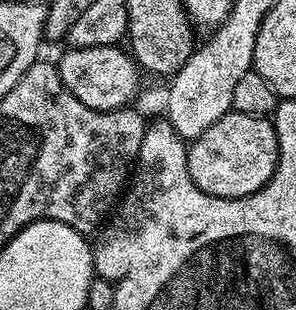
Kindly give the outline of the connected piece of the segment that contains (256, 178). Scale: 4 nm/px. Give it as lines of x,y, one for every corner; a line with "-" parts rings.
229,112
188,146
190,180
202,192
219,198
241,198
258,192
274,176
280,159
276,127
259,114

